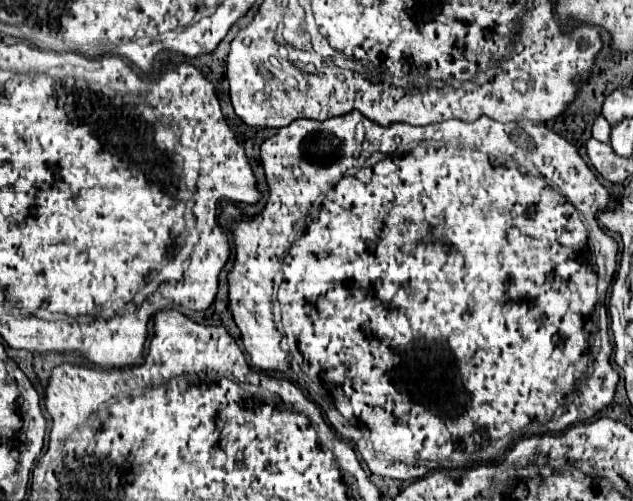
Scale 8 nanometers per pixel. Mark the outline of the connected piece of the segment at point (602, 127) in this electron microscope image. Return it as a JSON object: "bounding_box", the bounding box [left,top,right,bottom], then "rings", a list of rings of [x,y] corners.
{"bounding_box":[592,116,610,142],"rings":[[[598,116],[598,120],[594,122],[594,126],[592,126],[592,136],[596,138],[596,140],[600,140],[600,142],[610,142],[610,126],[606,124],[606,120],[602,118],[602,116]]]}

